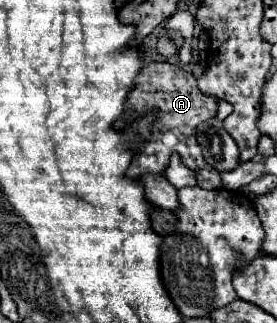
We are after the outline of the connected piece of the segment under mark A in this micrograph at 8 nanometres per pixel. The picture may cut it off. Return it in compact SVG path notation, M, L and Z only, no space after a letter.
M147 63L139 77L135 79L135 87L129 95L127 109L141 111L141 109L159 109L159 117L153 127L153 135L149 141L137 147L133 163L131 163L131 177L139 177L145 173L165 173L169 159L173 153L177 153L189 169L195 171L199 187L203 189L219 189L221 187L221 173L217 173L201 153L201 147L197 145L197 127L203 121L209 121L217 115L219 99L201 93L197 87L197 81L187 69L181 69L171 63Z

